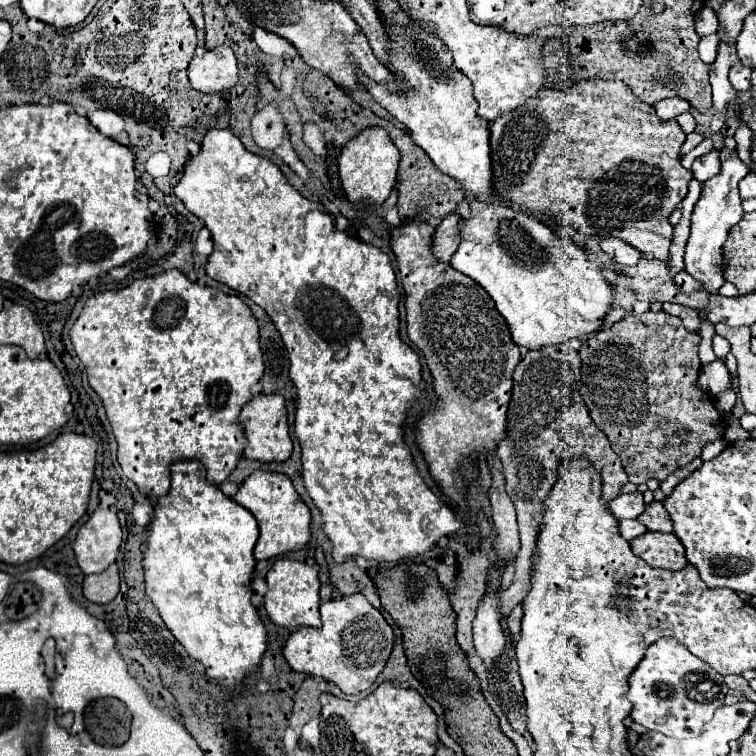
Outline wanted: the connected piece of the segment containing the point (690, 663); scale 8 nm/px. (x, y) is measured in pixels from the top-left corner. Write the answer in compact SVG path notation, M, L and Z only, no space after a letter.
M659 638L647 648L645 658L639 662L639 666L629 676L629 692L627 698L633 704L631 718L633 722L645 726L647 730L657 730L671 738L695 738L701 732L701 726L709 722L719 706L723 706L723 698L727 694L727 684L723 676L719 676L707 662L693 656L683 644L679 644L673 638Z

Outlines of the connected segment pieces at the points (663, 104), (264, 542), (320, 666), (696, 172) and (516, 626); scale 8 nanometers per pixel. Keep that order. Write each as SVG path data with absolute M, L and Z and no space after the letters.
M679 96L675 98L665 98L661 102L655 104L655 110L657 110L657 116L663 118L663 120L671 120L671 118L677 118L679 114L687 112L691 108L691 104Z
M255 470L237 490L233 496L237 504L247 508L257 524L259 524L259 538L253 550L255 560L269 560L269 558L281 558L287 552L301 550L309 540L309 522L311 514L305 502L295 492L291 480L285 474L271 474L263 470Z
M363 594L345 596L321 604L323 628L299 628L283 648L283 656L295 672L319 676L337 684L345 694L365 692L381 674L393 646L393 630L383 614L373 608Z
M713 150L711 154L695 160L691 166L691 172L693 172L693 178L701 184L711 180L711 176L717 176L719 174L719 152Z
M517 606L517 608L509 614L509 618L507 618L507 626L509 626L509 630L511 630L513 636L519 636L519 632L521 632L521 616L523 616L521 606Z

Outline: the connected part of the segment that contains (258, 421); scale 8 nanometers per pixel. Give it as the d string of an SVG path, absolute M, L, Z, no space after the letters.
M259 394L251 398L239 416L239 424L245 432L247 446L243 450L243 458L247 460L259 460L259 462L285 462L291 456L293 442L289 436L289 424L287 424L287 410L285 400L279 394Z

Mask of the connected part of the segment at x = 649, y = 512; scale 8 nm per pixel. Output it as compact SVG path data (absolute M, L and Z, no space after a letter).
M653 502L645 508L645 512L639 516L639 520L643 520L643 524L647 526L647 530L651 532L673 532L673 524L671 524L671 516L669 512L663 508L661 502Z

